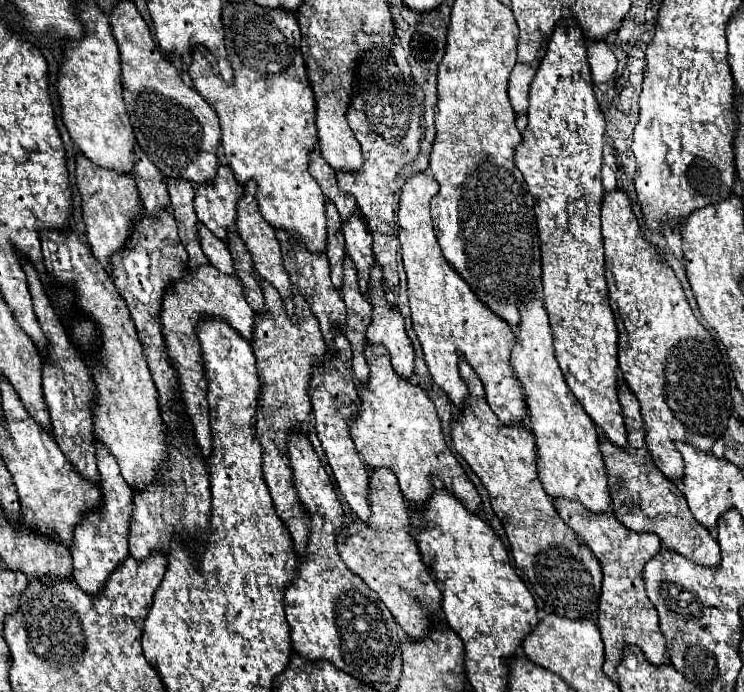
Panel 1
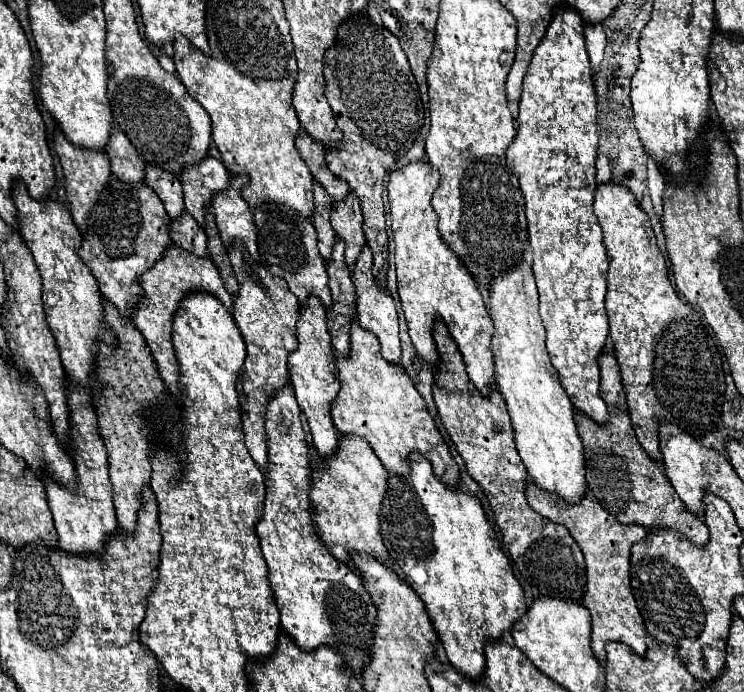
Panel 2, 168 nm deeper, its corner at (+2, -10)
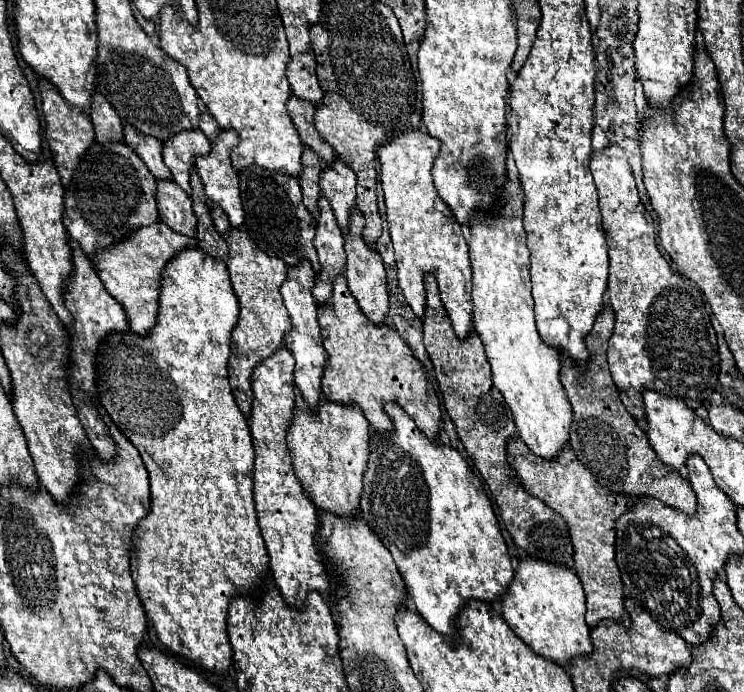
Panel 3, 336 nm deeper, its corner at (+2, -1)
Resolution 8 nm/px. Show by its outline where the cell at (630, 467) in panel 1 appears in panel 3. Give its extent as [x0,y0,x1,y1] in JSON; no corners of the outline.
[560,304,696,514]

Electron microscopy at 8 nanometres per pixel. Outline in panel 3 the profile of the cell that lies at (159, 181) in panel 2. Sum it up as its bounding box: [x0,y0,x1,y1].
[124,124,172,180]

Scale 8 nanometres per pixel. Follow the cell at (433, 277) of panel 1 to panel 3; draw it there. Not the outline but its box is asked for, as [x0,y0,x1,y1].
[378,128,472,338]

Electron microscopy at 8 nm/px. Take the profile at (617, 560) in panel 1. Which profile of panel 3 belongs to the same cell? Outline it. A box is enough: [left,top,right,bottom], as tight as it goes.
[506,436,634,626]

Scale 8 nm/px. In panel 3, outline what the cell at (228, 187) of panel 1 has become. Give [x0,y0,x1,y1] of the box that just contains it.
[162,130,210,194]

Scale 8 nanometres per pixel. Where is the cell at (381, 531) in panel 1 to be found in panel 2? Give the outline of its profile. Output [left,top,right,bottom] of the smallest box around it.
[312,437,398,573]

